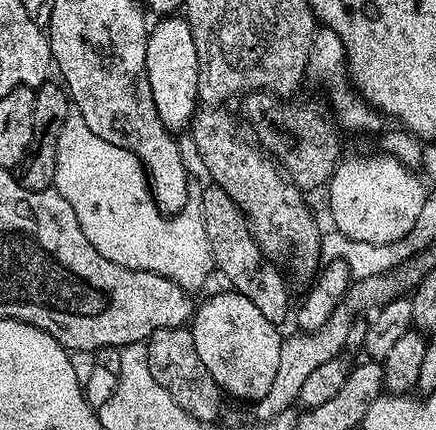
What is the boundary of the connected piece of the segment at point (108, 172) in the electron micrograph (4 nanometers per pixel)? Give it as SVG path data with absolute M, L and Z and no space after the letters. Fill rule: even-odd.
M75 110L69 111L66 122L62 126L62 134L56 139L56 191L74 206L74 214L78 214L78 222L82 226L82 234L90 238L90 246L102 254L102 258L110 258L110 262L118 262L129 266L154 266L160 276L168 276L185 290L200 288L214 272L210 242L206 238L206 222L202 218L202 198L206 187L203 175L188 177L188 201L182 211L165 215L152 199L152 189L148 187L148 173L144 165L133 152L122 146L116 146L94 134L86 124L86 118Z

